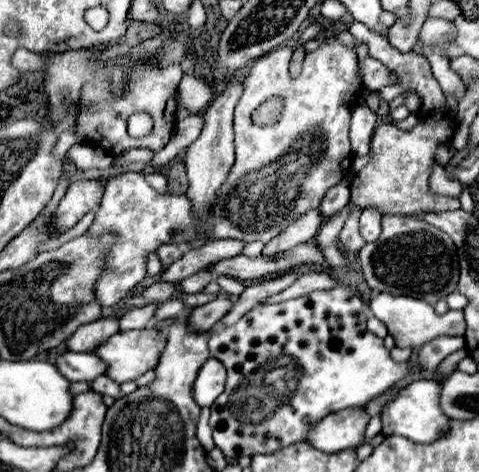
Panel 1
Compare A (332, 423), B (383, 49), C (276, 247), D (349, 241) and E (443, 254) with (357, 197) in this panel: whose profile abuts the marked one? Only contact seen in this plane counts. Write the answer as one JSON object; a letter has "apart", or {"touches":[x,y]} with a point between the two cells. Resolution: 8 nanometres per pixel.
{"A":"apart","B":{"touches":[432,117]},"C":"apart","D":{"touches":[356,206]},"E":{"touches":[398,214]}}

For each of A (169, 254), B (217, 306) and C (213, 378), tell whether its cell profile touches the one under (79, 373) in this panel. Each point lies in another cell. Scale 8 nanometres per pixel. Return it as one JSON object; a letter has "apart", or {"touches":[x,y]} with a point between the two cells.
{"A":"apart","B":"apart","C":"apart"}

